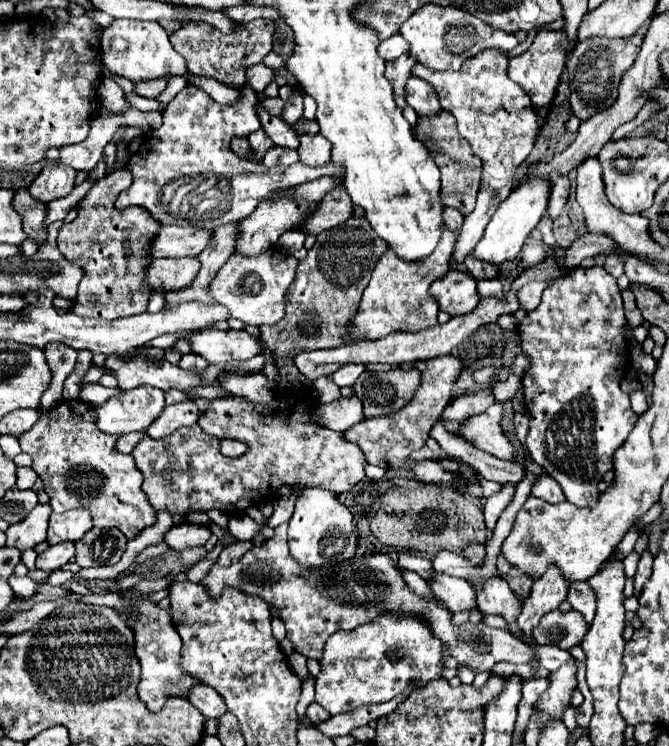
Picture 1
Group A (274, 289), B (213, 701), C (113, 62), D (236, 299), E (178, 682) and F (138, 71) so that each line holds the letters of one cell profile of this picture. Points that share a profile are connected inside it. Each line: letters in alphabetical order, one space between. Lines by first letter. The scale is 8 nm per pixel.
A D
B
C F
E

